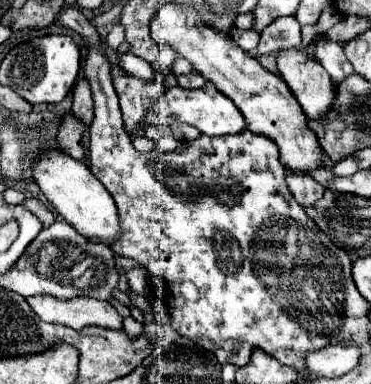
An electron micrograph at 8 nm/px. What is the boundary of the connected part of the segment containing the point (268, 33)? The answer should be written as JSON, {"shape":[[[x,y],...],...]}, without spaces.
{"shape":[[[281,17],[261,31],[257,55],[299,47],[299,43],[301,43],[301,25],[295,21],[295,17]]]}

